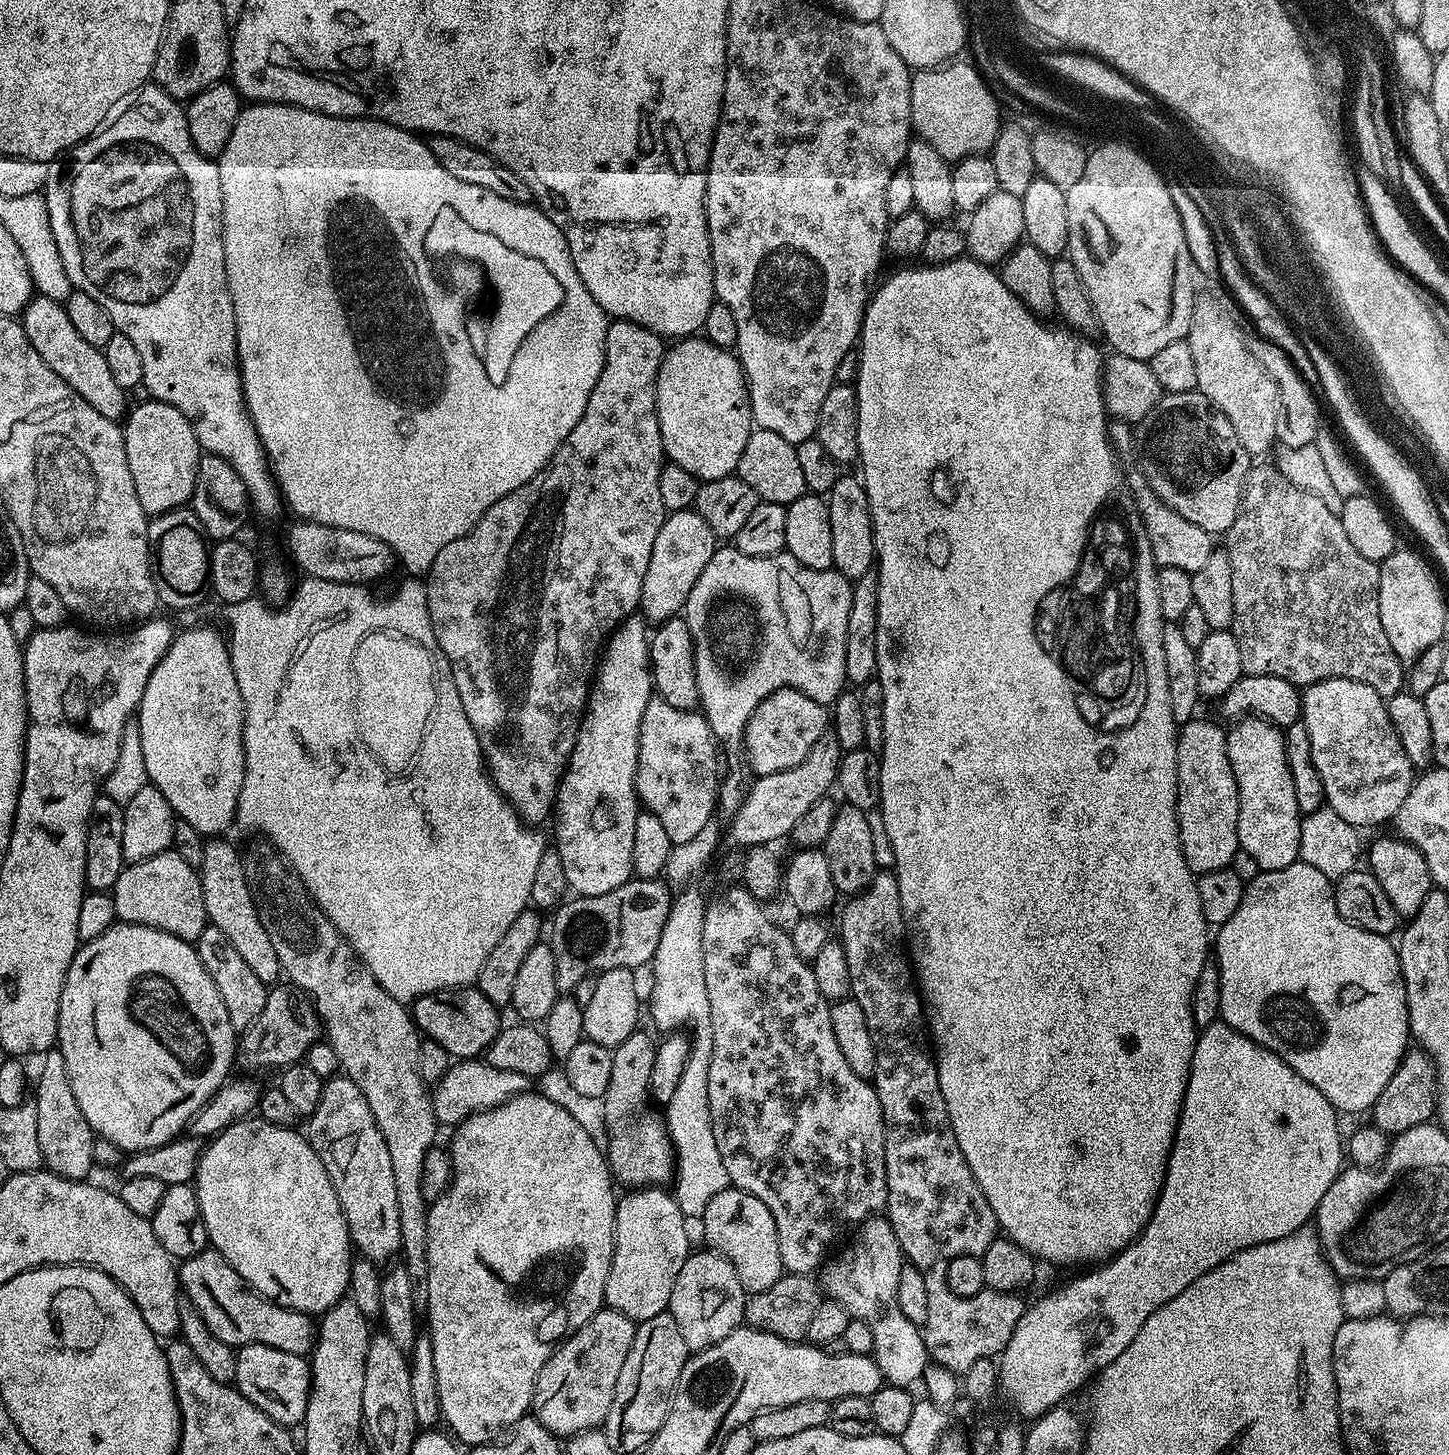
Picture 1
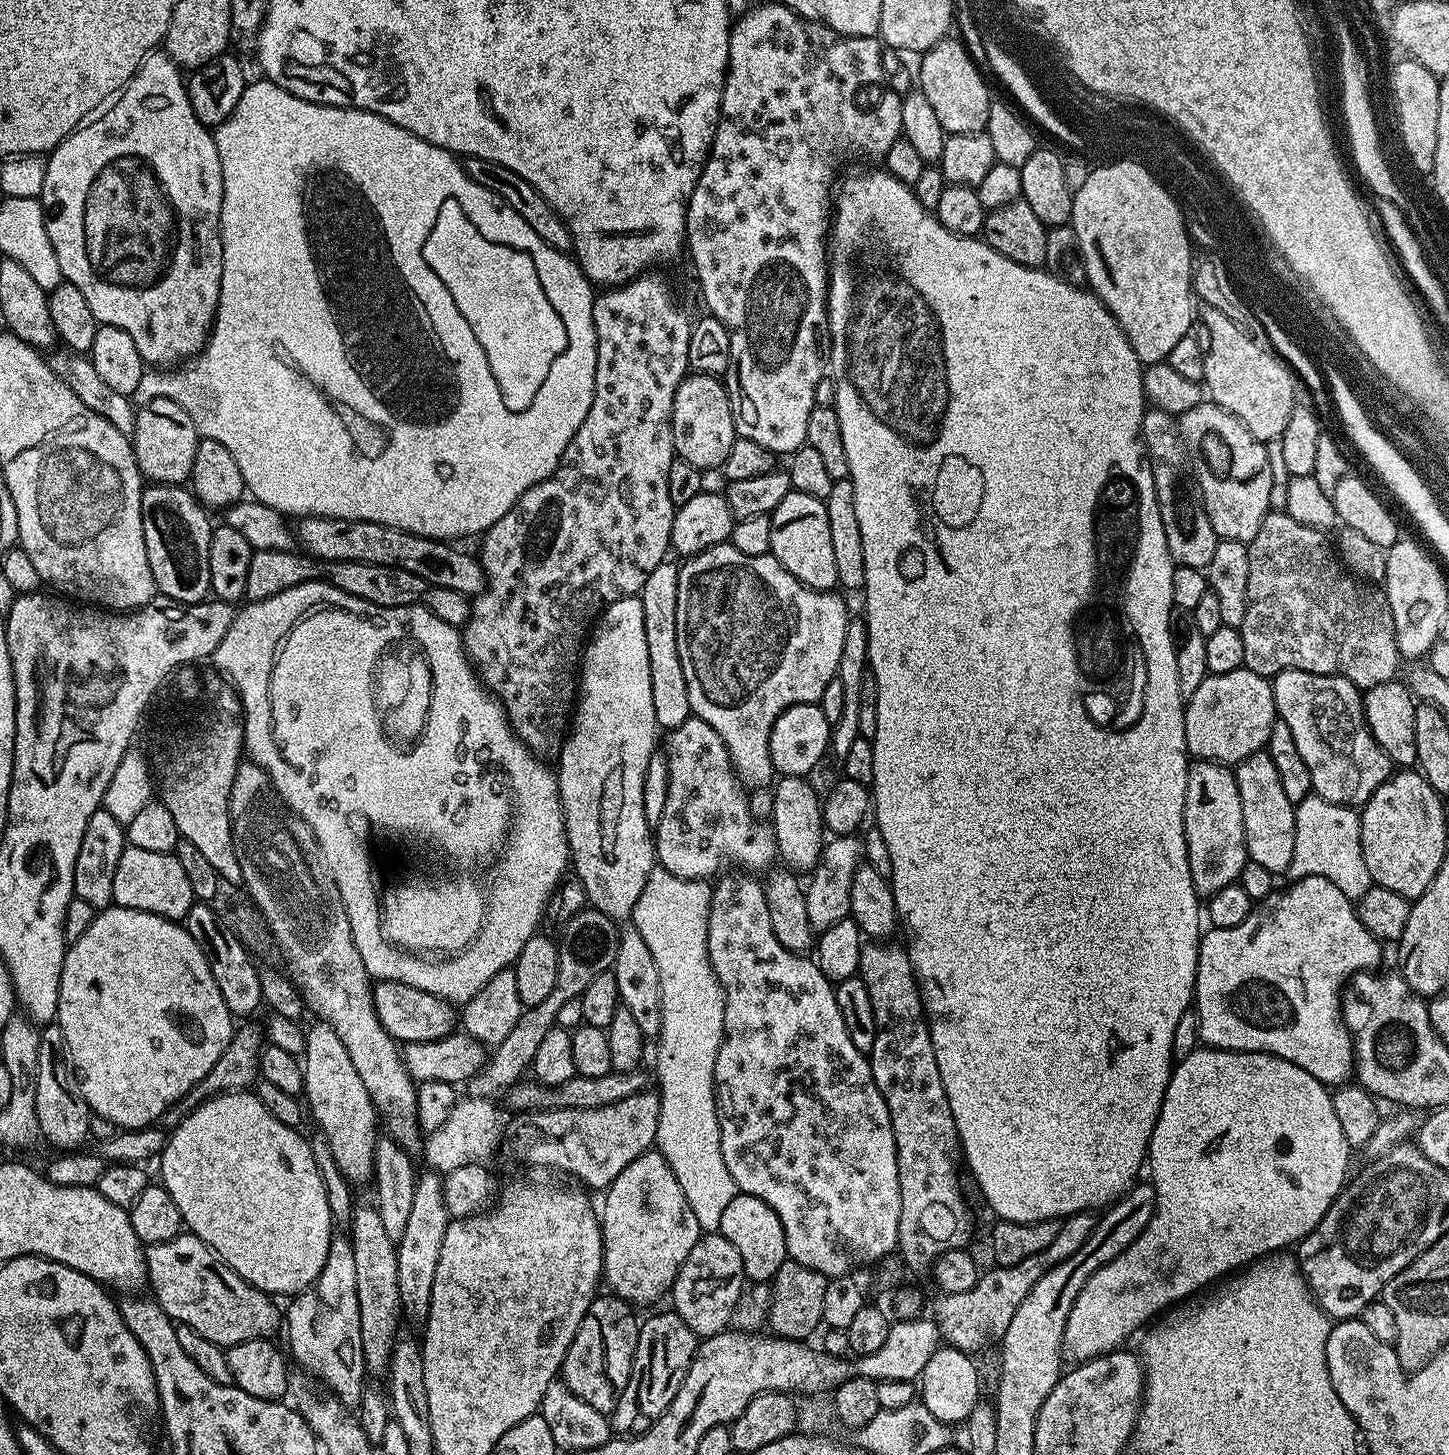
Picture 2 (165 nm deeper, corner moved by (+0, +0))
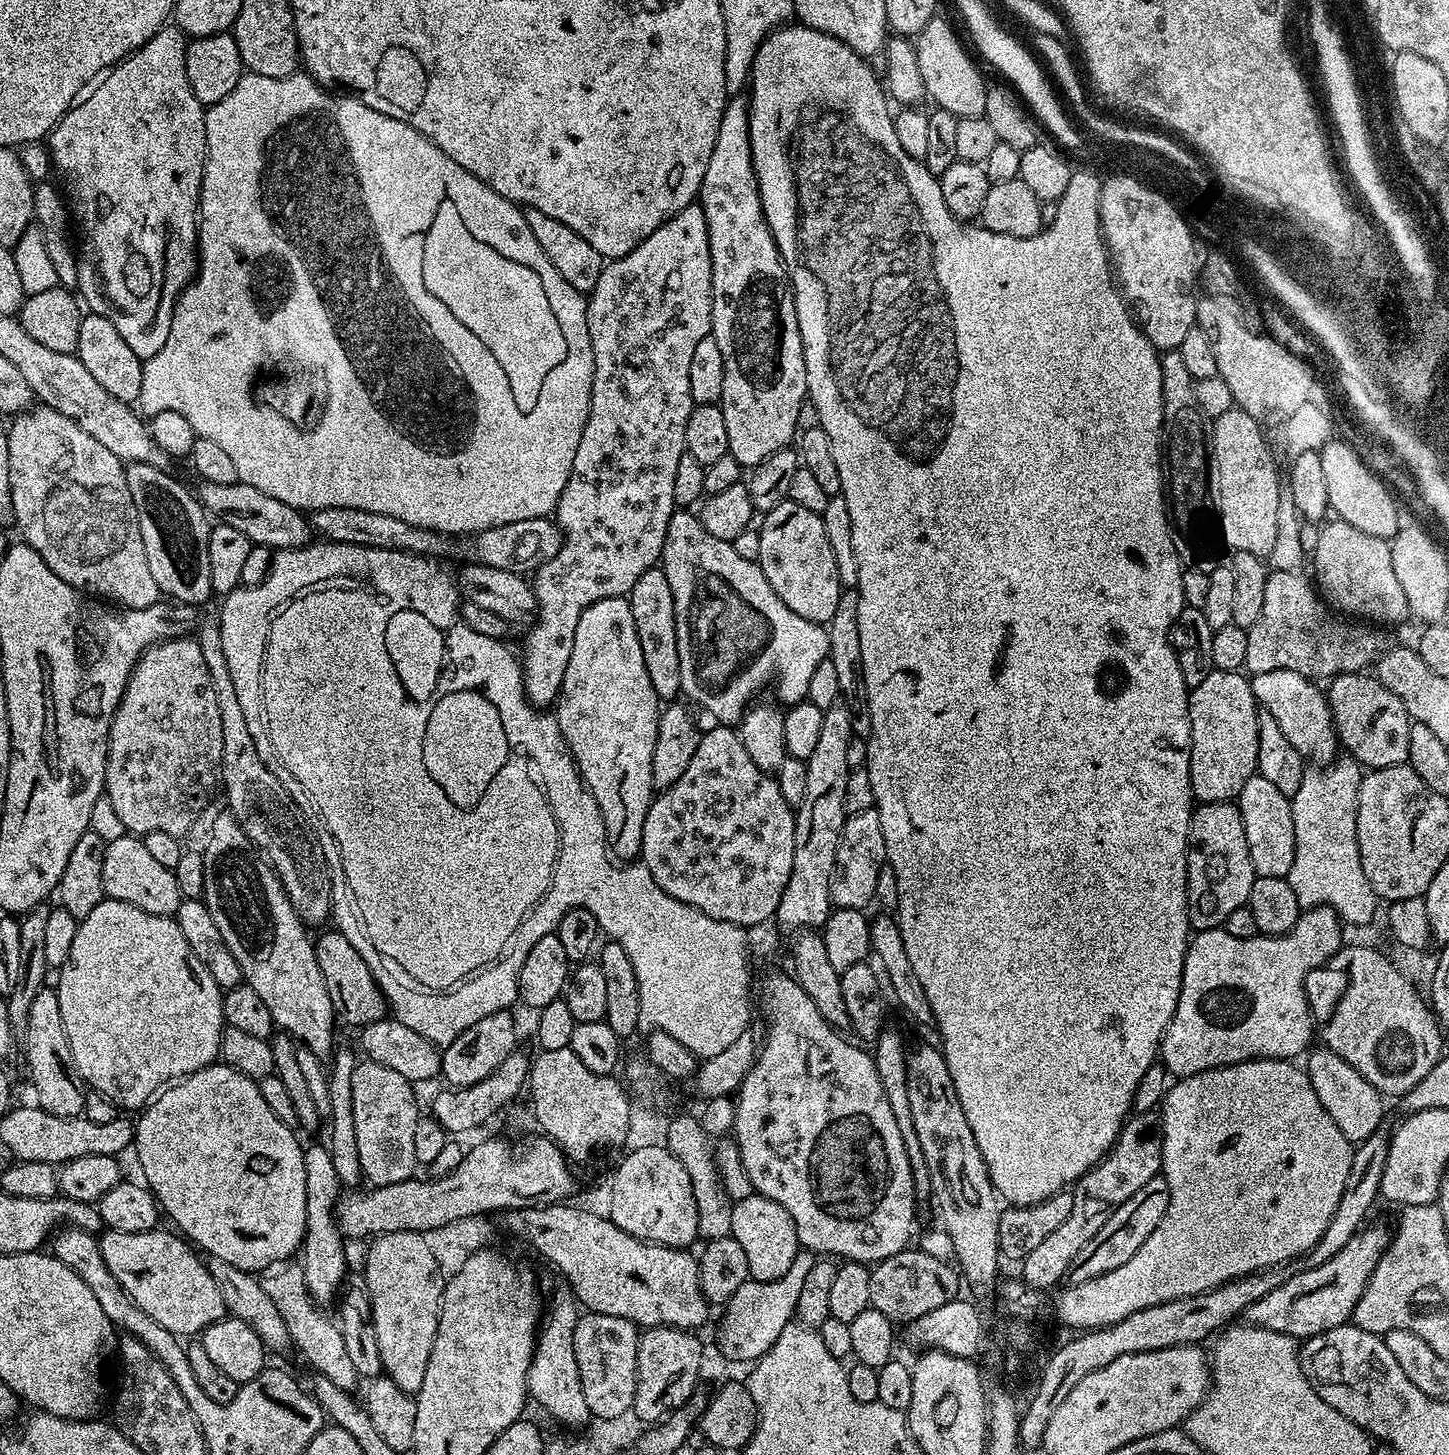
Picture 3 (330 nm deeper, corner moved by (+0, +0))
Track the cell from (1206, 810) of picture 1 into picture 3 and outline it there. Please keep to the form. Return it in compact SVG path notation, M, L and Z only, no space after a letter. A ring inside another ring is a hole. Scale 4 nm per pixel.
M1231 800L1200 804L1193 811L1188 827L1188 922L1196 932L1219 928L1234 914L1245 907L1257 874L1250 862L1250 846L1246 846L1246 826L1242 826L1239 803Z

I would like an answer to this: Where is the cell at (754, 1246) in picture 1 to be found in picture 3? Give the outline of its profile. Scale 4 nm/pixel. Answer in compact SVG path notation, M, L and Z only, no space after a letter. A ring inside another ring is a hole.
M759 1194L733 1203L730 1226L730 1235L738 1242L738 1246L742 1246L746 1254L749 1277L754 1280L770 1282L772 1279L781 1278L786 1270L790 1270L796 1252L801 1249L794 1218L790 1218L790 1214L786 1214L786 1210L778 1206L778 1202Z

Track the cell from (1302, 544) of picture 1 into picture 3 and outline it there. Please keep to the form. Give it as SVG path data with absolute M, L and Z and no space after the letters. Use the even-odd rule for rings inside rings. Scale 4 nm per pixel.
M1269 571L1262 614L1248 628L1244 668L1249 673L1294 670L1309 678L1331 678L1371 669L1380 659L1385 644L1376 633L1379 631L1367 623L1337 614L1325 603L1309 577L1308 580L1296 572Z

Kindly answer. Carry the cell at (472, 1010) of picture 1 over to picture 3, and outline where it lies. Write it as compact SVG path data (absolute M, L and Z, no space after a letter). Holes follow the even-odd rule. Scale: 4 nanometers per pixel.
M337 930L324 932L314 940L318 970L322 970L322 978L326 981L326 990L330 994L330 1002L341 1021L355 1026L363 1026L370 1022L378 1022L389 1015L388 997L384 995L376 982L376 973L362 962L362 954L350 946L350 942Z

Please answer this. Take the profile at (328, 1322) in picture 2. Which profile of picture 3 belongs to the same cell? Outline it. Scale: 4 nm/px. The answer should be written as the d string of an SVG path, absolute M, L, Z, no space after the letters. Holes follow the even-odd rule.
M323 1143L308 1144L304 1149L304 1161L306 1162L306 1234L302 1245L302 1267L308 1293L312 1295L317 1304L327 1305L327 1300L335 1301L346 1277L349 1275L348 1252L344 1249L346 1237L340 1230L340 1224L336 1221L336 1201L342 1195L342 1185L337 1172L334 1171L334 1158Z

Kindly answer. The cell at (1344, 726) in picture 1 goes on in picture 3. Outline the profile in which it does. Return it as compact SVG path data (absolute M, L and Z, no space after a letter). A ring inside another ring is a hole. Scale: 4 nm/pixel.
M1266 670L1257 672L1251 677L1254 698L1259 707L1270 710L1274 722L1282 729L1282 734L1290 741L1290 746L1298 750L1298 754L1304 756L1305 761L1316 766L1329 765L1337 759L1338 741L1336 739L1336 727L1332 721L1332 711L1328 705L1328 697L1323 687L1319 688L1319 683L1313 682L1309 677L1298 674L1294 670Z

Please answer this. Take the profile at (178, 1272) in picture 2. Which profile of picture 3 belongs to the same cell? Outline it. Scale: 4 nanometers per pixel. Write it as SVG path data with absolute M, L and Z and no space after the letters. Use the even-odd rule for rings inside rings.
M105 1231L99 1237L102 1258L106 1258L106 1266L110 1266L122 1290L126 1290L132 1301L146 1310L154 1322L162 1322L162 1326L177 1338L199 1337L211 1324L225 1319L228 1306L197 1249L175 1231L160 1231L142 1234Z

